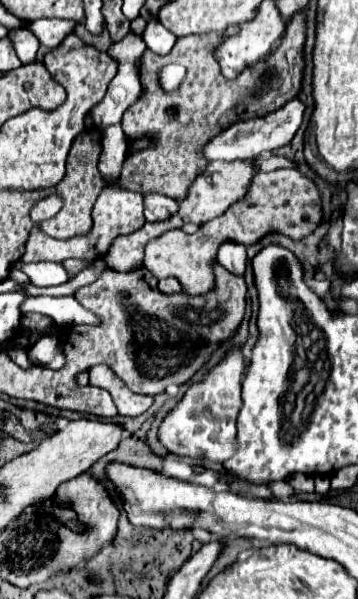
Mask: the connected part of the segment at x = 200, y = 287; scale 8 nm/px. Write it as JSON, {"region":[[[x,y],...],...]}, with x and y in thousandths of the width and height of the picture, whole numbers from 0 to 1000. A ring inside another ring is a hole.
{"region":[[[779,282],[779,285],[757,285],[757,289],[718,289],[707,295],[707,302],[696,306],[696,316],[690,316],[684,329],[673,329],[662,339],[651,339],[617,362],[606,362],[606,366],[578,369],[573,376],[561,376],[545,392],[522,392],[506,382],[483,382],[483,386],[455,389],[450,396],[416,402],[411,412],[405,412],[405,436],[399,436],[399,442],[439,466],[494,462],[500,472],[506,472],[506,479],[517,482],[517,489],[556,492],[556,489],[578,489],[595,479],[595,449],[589,449],[589,439],[601,436],[606,412],[628,399],[645,399],[645,402],[696,409],[696,406],[712,406],[718,399],[729,399],[751,386],[785,386],[785,389],[796,389],[796,392],[807,392],[818,399],[846,399],[852,392],[874,389],[874,382],[885,379],[891,369],[897,369],[897,326],[891,326],[891,319],[885,319],[885,312],[874,309],[869,299],[858,299],[852,292],[841,292],[824,282]]]}

